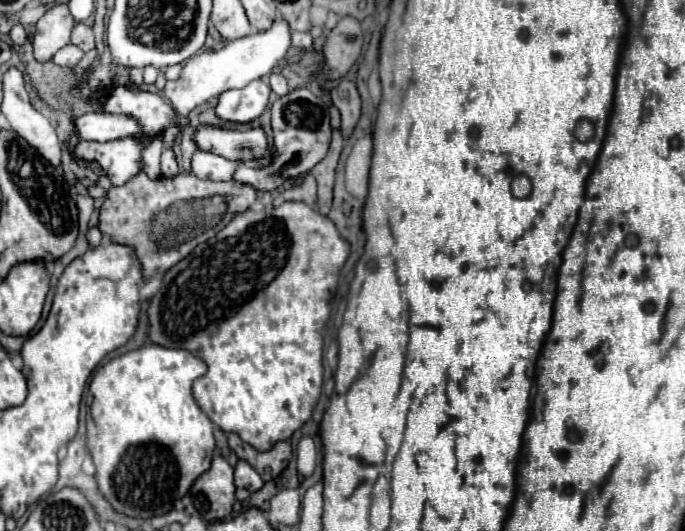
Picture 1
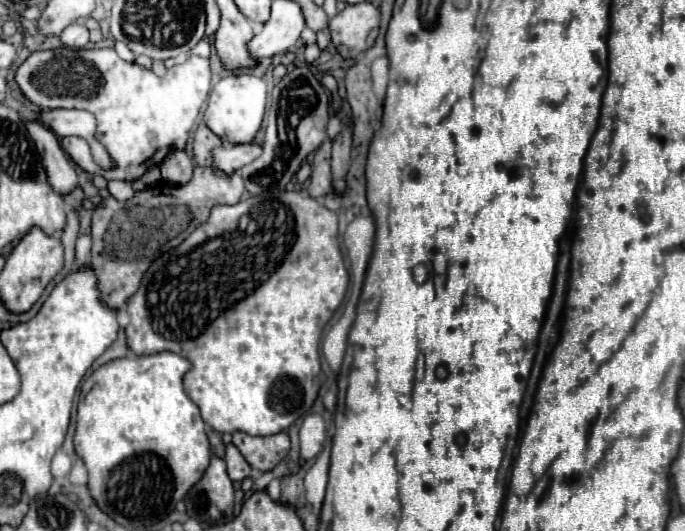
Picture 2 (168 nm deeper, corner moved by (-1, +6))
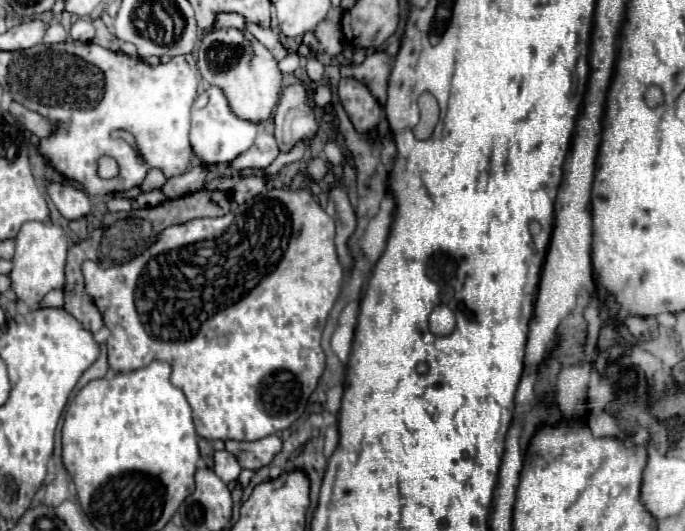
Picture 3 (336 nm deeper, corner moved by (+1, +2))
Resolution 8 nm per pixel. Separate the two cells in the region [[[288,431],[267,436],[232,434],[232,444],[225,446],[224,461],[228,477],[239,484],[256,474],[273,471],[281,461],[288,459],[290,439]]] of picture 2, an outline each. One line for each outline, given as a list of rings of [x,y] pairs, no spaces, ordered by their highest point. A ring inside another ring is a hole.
[[[288,431],[267,436],[248,435],[242,432],[232,434],[232,444],[240,450],[244,460],[252,466],[254,473],[273,471],[281,461],[288,459],[290,439]]]
[[[234,444],[225,446],[225,456],[223,458],[227,466],[228,477],[234,484],[244,482],[246,478],[254,478],[255,473],[252,466],[244,460],[244,456]]]

